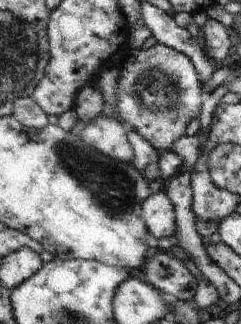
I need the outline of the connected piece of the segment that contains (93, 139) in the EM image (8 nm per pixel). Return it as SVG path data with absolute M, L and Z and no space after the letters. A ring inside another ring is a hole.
M98 114L81 132L88 145L117 161L133 163L135 151L130 143L128 127L114 116Z

